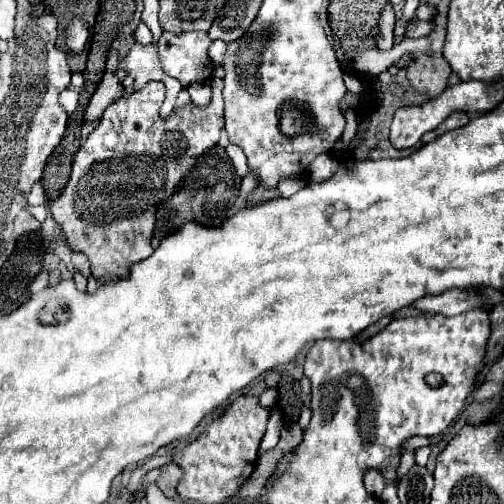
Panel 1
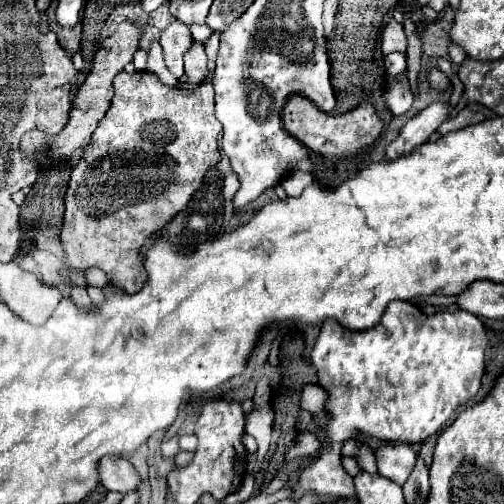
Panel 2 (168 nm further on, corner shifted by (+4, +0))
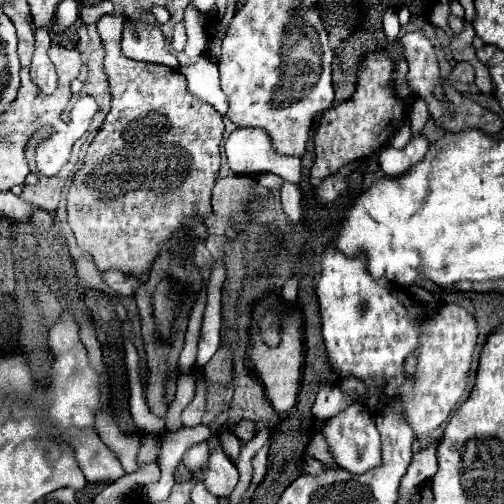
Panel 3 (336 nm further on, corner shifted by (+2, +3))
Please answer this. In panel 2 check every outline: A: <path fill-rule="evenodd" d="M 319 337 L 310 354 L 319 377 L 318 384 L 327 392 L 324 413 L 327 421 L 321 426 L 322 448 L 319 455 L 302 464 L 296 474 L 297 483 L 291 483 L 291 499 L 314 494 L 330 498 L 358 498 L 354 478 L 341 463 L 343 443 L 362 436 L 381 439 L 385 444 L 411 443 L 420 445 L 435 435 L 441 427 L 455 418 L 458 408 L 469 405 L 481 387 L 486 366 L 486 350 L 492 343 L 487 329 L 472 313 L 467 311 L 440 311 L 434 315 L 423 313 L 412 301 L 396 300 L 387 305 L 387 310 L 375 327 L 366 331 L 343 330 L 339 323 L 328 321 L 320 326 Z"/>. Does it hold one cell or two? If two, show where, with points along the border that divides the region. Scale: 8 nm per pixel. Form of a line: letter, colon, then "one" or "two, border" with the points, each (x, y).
A: one

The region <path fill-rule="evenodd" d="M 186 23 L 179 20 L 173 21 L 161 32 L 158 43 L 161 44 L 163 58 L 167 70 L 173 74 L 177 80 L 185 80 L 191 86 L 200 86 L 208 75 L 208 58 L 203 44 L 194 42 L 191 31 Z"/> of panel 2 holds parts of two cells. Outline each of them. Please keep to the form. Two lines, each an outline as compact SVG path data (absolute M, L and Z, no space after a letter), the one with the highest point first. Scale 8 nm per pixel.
M173 21L161 32L158 43L161 44L167 70L177 80L184 78L184 55L194 45L194 39L186 23Z
M194 42L189 51L184 55L184 78L191 86L200 86L208 75L208 58L203 44Z

